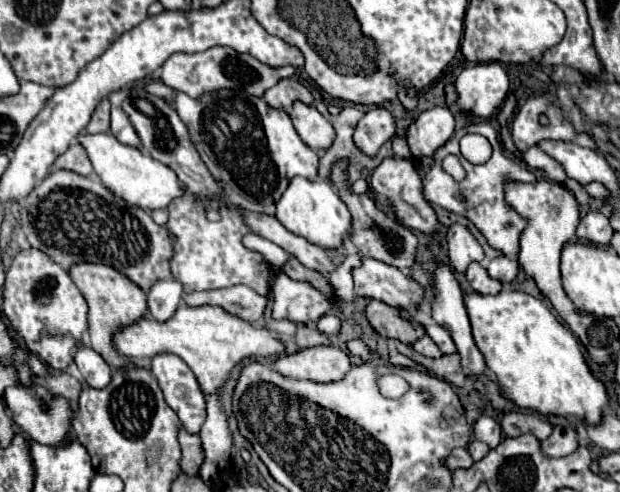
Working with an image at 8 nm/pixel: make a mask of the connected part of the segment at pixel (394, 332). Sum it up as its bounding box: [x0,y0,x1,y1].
[367,300,425,344]

